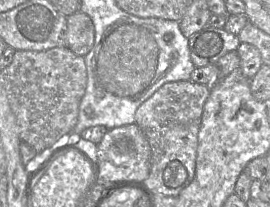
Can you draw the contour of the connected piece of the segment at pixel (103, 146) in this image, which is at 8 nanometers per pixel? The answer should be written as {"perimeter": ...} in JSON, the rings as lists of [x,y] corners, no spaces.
{"perimeter":[[[136,123],[112,128],[107,131],[98,144],[97,161],[103,181],[109,183],[118,181],[143,182],[150,174],[151,147],[145,134]]]}

